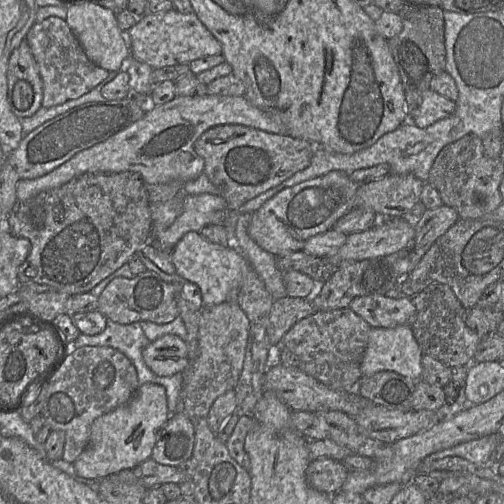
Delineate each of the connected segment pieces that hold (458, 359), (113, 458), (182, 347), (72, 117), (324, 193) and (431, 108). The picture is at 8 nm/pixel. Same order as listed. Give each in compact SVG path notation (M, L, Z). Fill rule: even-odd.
M432 283L412 297L411 301L416 309L411 328L422 354L431 356L449 367L468 367L473 362L483 338L466 325L467 311L462 307L452 289L441 283Z
M155 383L139 386L129 402L94 420L87 446L73 462L77 475L101 480L150 459L157 433L169 417L165 388Z
M177 335L161 336L143 350L146 365L157 376L169 377L182 373L188 365L186 342Z
M126 98L84 103L43 123L24 136L16 149L7 152L7 162L16 170L20 179L41 177L71 159L78 152L105 141L122 129L137 122L145 114L146 106L137 104Z
M331 171L285 188L251 214L248 234L262 249L276 257L302 251L309 238L332 229L338 219L356 207L359 185L348 174Z
M429 89L422 97L412 123L419 128L426 128L438 120L449 117L455 110L455 102Z

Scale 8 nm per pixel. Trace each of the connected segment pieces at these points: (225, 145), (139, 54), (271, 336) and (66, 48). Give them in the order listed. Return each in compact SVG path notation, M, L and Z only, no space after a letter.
M238 124L212 127L194 143L195 152L204 159L204 173L222 191L229 210L238 210L245 202L306 169L315 148L306 140Z
M175 8L161 13L146 13L127 32L130 56L153 69L188 64L196 59L222 53L221 43L199 20L194 11L181 13Z
M286 296L273 302L267 326L268 340L279 348L284 335L300 320L315 312L312 297L308 299Z
M49 17L31 27L25 37L39 66L43 81L43 107L63 104L90 92L109 76L109 71L94 65L85 54L66 20Z

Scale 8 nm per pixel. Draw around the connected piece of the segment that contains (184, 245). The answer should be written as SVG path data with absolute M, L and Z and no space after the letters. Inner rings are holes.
M200 232L185 234L170 252L176 274L184 281L195 283L202 292L203 307L236 301L236 296L250 270L246 257L236 248L212 243Z

